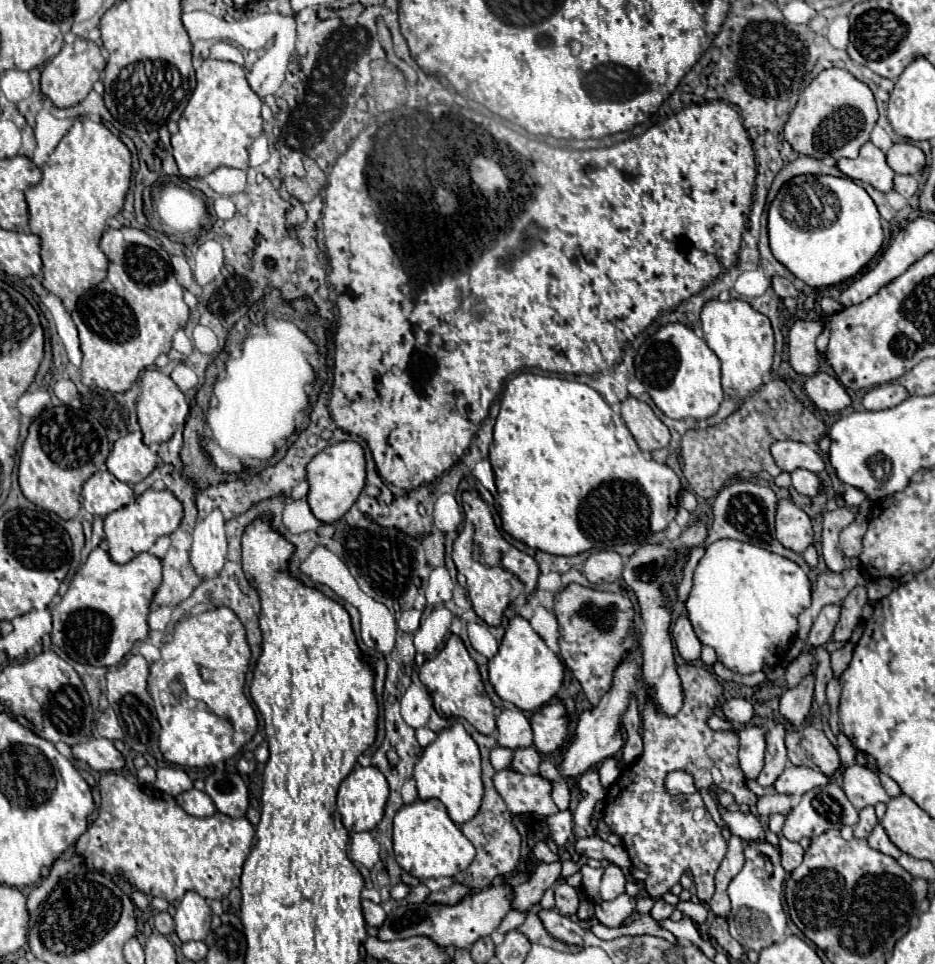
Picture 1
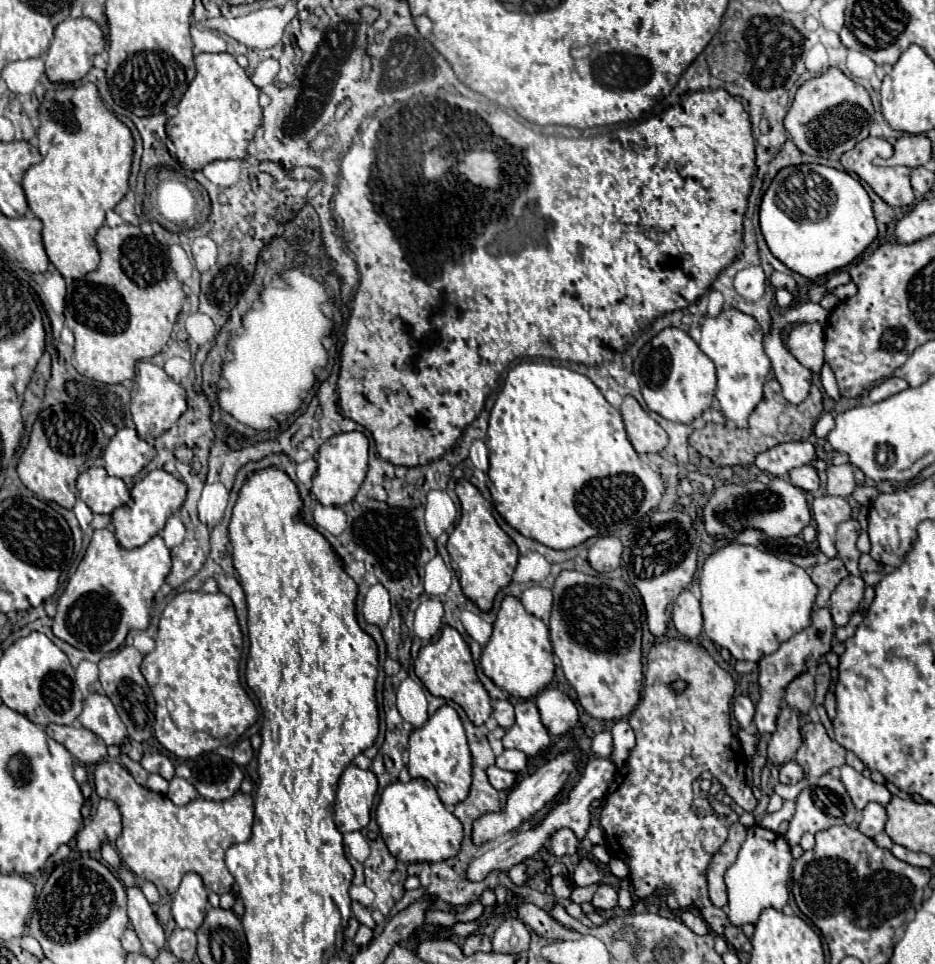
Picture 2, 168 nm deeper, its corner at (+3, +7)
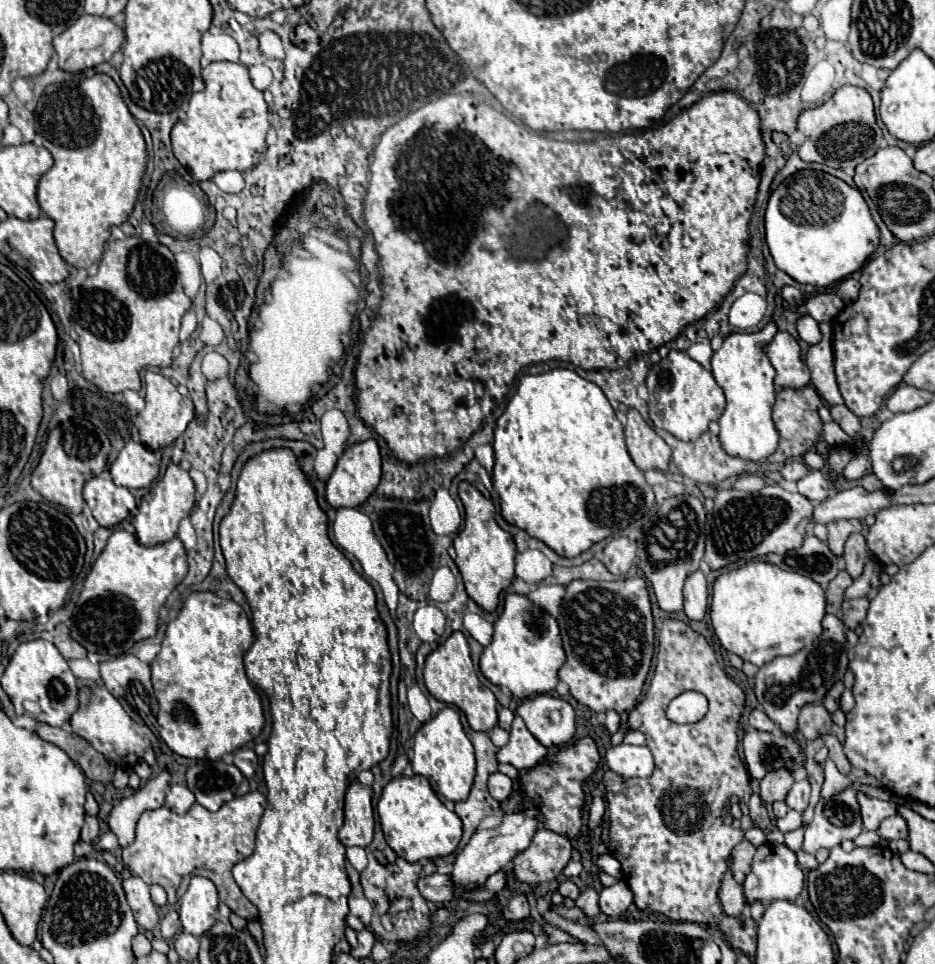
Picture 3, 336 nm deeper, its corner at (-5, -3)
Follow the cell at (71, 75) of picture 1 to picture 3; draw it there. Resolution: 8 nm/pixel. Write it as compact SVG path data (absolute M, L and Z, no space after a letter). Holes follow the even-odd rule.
M82 15L54 39L54 49L60 59L60 69L70 73L80 73L90 67L96 67L98 63L110 61L110 57L122 47L124 39L126 39L124 29L118 27L112 19L98 15Z

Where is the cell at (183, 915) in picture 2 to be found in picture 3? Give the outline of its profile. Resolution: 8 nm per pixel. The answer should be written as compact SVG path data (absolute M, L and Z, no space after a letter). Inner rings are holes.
M192 877L180 899L180 921L186 933L204 935L218 919L218 891L206 877Z

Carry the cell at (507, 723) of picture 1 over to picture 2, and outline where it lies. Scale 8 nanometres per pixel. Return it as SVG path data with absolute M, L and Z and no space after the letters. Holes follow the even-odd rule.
M504 699L504 701L494 701L494 719L498 721L498 725L502 727L502 729L508 729L508 727L512 727L512 723L516 721L516 715L514 715L514 705L508 701L508 699Z

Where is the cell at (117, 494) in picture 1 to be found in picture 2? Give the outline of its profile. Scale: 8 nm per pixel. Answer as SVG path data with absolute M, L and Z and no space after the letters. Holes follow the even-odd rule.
M90 467L78 475L78 497L92 509L92 513L110 515L116 507L128 503L130 491L118 477L110 477L102 467Z

